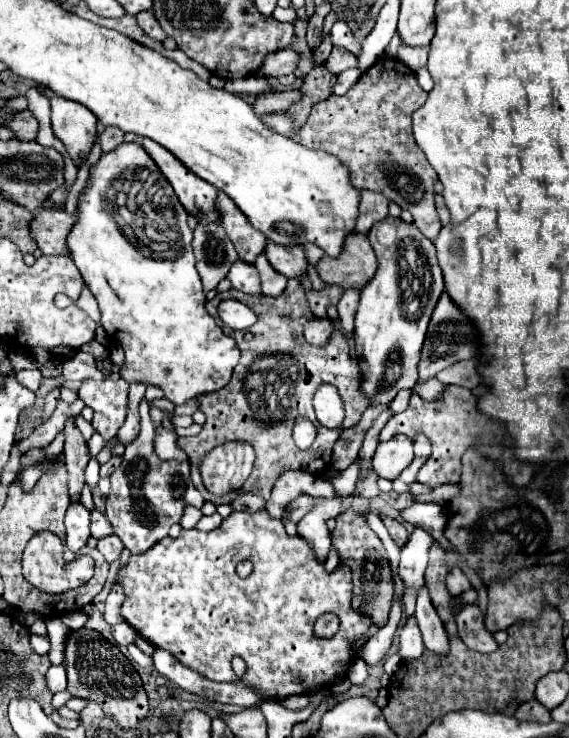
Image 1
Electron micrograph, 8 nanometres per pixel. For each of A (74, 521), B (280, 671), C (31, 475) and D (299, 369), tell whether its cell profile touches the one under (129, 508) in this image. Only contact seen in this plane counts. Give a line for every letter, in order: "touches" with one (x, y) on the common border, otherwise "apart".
A: apart
B: touches (150, 546)
C: apart
D: touches (191, 479)

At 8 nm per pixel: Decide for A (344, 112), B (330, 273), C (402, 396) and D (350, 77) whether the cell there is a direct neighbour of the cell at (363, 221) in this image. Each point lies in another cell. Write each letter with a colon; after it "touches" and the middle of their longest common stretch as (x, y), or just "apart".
A: touches (376, 191)
B: touches (360, 232)
C: apart
D: apart

